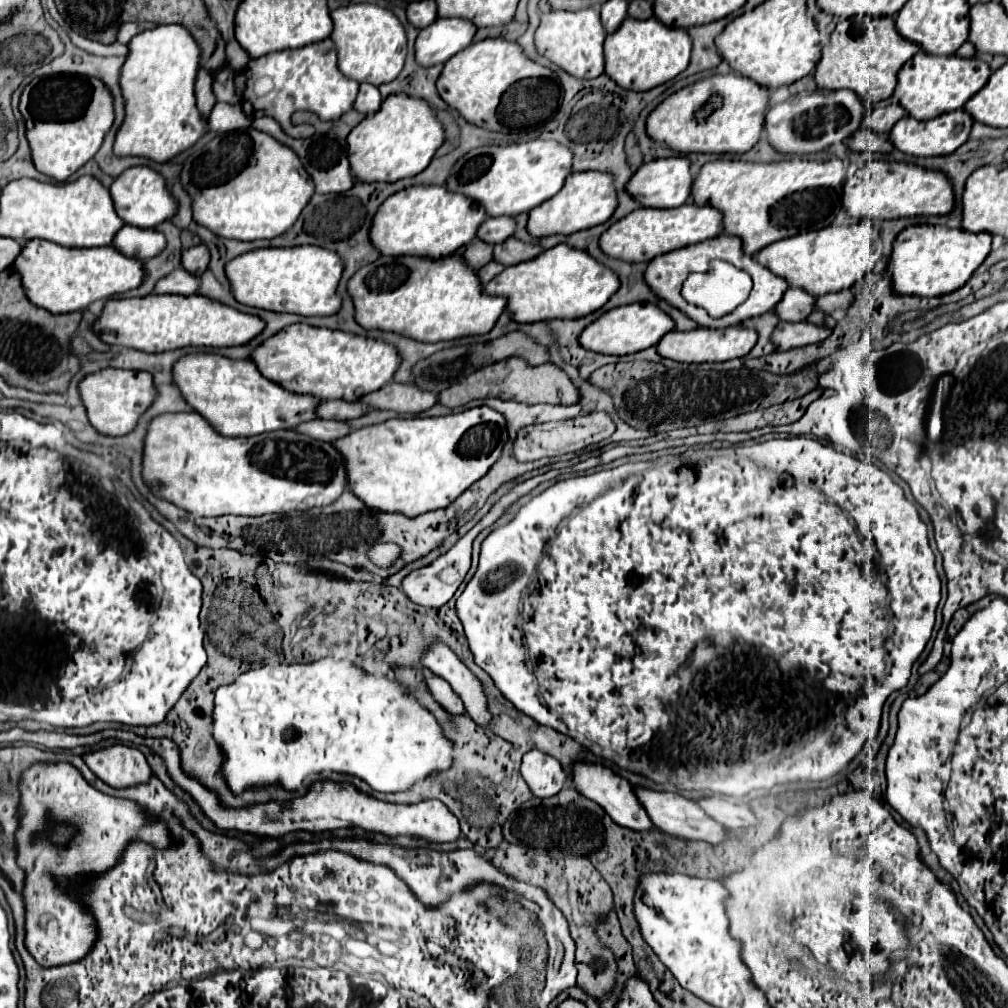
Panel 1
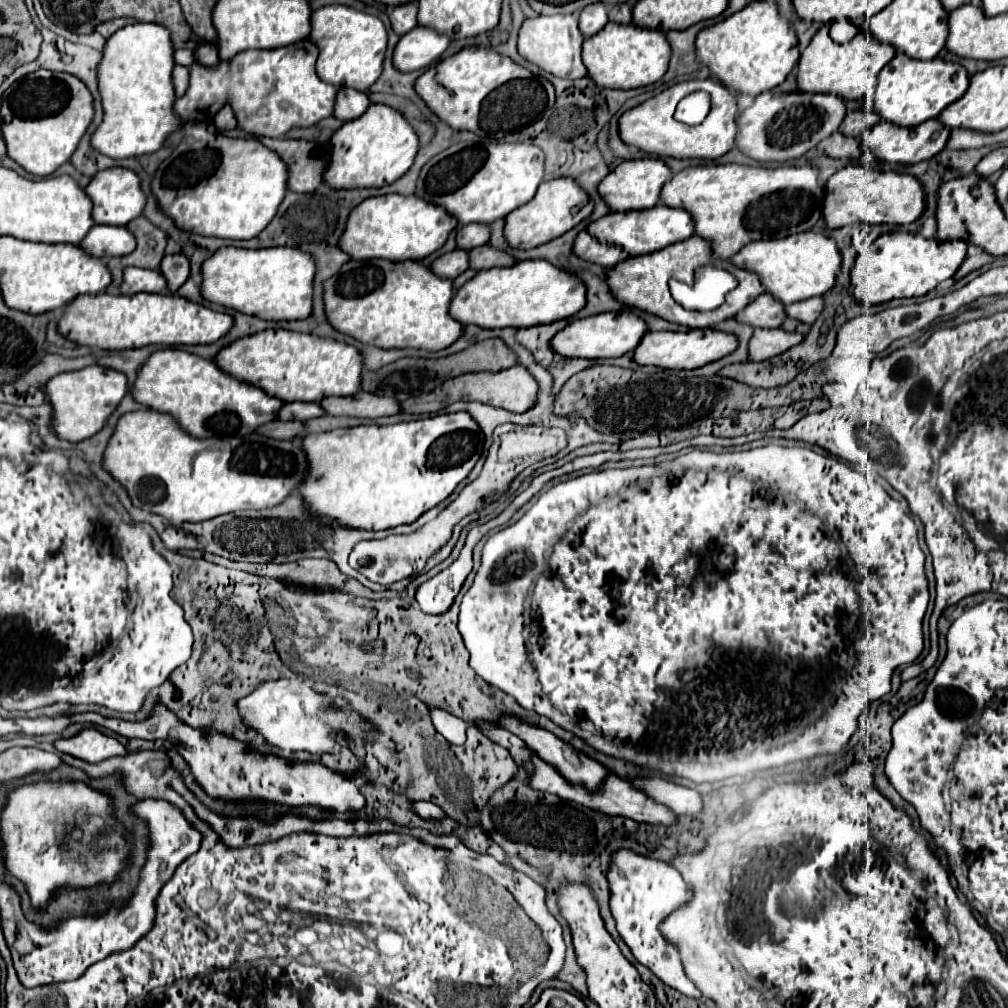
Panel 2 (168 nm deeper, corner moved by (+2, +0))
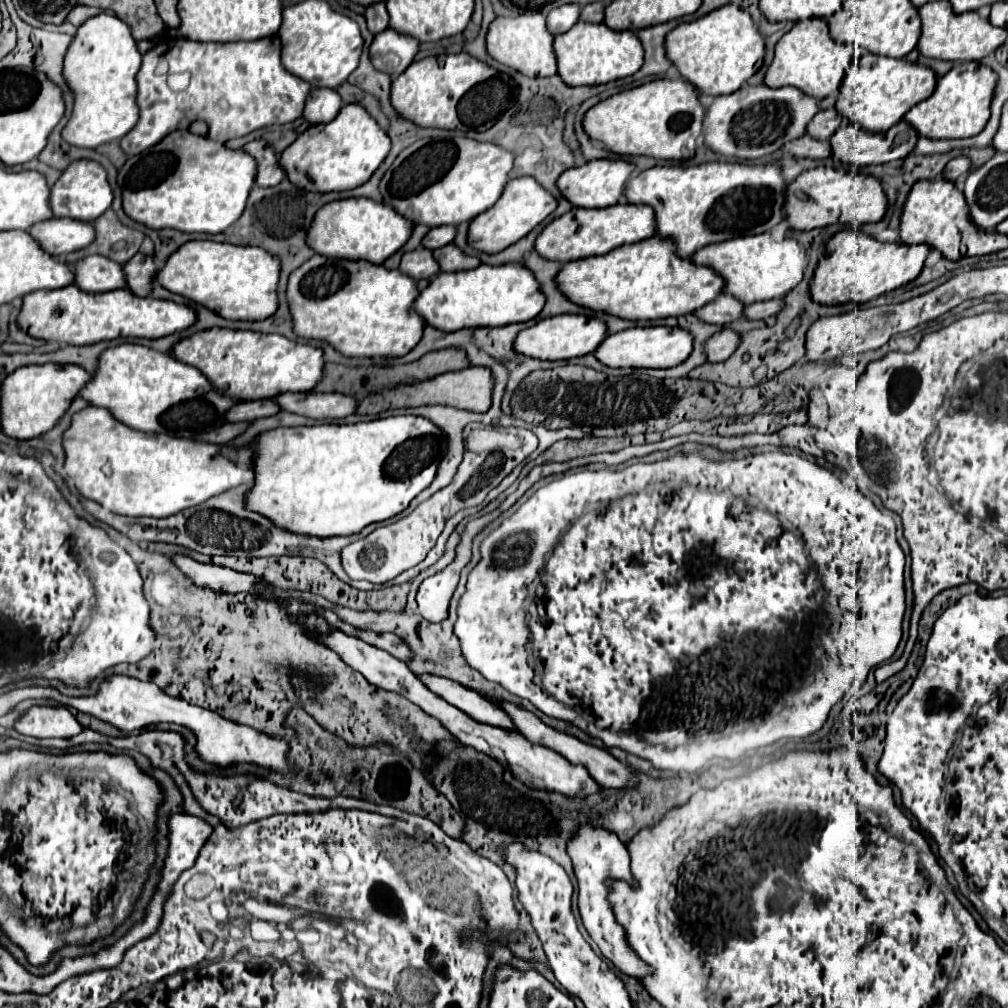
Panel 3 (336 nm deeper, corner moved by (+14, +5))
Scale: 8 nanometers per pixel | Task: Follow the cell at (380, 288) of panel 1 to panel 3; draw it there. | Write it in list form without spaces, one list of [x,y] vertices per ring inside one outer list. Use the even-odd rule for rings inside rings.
[[[313,255],[287,281],[287,301],[293,333],[305,339],[327,341],[343,357],[403,357],[421,339],[425,321],[409,311],[419,295],[415,281],[369,261],[347,261]]]

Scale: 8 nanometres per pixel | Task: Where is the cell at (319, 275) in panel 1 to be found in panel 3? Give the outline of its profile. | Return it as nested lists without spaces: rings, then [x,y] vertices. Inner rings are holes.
[[[189,241],[169,255],[169,261],[153,277],[171,293],[199,303],[231,321],[261,321],[277,309],[279,259],[259,247],[239,247],[215,241]]]

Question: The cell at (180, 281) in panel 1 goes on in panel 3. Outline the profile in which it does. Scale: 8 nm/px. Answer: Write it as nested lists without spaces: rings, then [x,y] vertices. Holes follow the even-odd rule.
[[[85,257],[69,263],[73,269],[73,283],[85,293],[105,293],[125,287],[123,267],[107,257]]]

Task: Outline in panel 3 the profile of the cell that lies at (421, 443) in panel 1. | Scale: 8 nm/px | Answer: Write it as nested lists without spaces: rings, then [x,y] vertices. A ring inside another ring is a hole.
[[[403,415],[355,425],[277,427],[257,435],[251,447],[257,453],[257,477],[245,493],[245,509],[261,513],[273,525],[297,535],[333,537],[359,533],[369,523],[385,521],[401,513],[433,481],[439,459],[445,453],[445,437],[425,417]]]

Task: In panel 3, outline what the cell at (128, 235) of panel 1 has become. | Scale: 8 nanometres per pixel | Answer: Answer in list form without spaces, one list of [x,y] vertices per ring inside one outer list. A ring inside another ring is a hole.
[[[57,217],[31,225],[27,233],[43,249],[47,249],[47,253],[53,253],[53,255],[67,255],[71,251],[83,249],[95,237],[91,223],[73,221],[73,219],[57,219]]]

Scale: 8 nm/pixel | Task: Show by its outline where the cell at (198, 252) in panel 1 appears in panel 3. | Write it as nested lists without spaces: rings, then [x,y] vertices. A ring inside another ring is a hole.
[[[143,253],[133,255],[125,265],[123,265],[123,273],[125,273],[125,285],[131,293],[143,297],[151,291],[153,285],[153,275],[155,275],[157,267],[153,265],[153,257],[147,257]]]

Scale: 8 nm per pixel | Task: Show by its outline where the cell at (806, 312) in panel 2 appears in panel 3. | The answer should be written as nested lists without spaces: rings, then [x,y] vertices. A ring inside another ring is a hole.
[[[771,299],[771,301],[761,301],[761,303],[751,303],[745,307],[745,315],[743,319],[765,319],[765,317],[773,317],[781,311],[783,303],[777,301],[777,299]]]

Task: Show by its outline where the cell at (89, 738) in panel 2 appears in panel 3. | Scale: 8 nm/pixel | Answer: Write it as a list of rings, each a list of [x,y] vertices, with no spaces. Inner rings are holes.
[[[31,707],[13,727],[31,737],[73,737],[83,729],[65,707]]]

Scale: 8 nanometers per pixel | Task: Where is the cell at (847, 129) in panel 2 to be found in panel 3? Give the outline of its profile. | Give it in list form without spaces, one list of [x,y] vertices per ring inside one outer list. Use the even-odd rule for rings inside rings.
[[[825,109],[825,111],[819,111],[813,117],[813,121],[809,121],[805,133],[813,139],[827,141],[839,129],[841,123],[843,123],[843,115],[839,115],[835,109]]]

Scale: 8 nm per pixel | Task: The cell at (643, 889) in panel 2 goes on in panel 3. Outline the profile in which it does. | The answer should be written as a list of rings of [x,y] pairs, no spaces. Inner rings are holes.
[[[589,823],[581,825],[577,833],[571,837],[567,845],[567,853],[573,863],[573,873],[577,877],[577,887],[579,887],[579,897],[577,897],[577,909],[583,921],[583,927],[587,929],[589,937],[597,943],[599,953],[609,959],[621,973],[631,975],[631,977],[641,977],[649,975],[651,967],[645,965],[627,945],[625,931],[621,925],[617,925],[611,905],[607,901],[607,889],[605,889],[605,879],[623,879],[623,881],[633,881],[631,871],[629,871],[629,851],[627,847],[619,841],[615,833],[609,833],[605,829],[591,827]]]

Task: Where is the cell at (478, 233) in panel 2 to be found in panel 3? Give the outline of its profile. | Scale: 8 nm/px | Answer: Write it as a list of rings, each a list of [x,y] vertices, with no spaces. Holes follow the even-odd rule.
[[[443,225],[443,227],[435,227],[431,229],[425,237],[423,237],[423,247],[429,247],[431,251],[437,247],[445,247],[447,243],[451,243],[455,239],[455,227],[451,225]]]

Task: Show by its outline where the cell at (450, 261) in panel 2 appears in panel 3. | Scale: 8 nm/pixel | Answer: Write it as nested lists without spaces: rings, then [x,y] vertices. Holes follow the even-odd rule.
[[[417,247],[415,251],[403,253],[399,269],[401,273],[409,273],[409,277],[413,279],[431,279],[433,275],[439,273],[439,265],[433,259],[431,249],[425,247]]]

